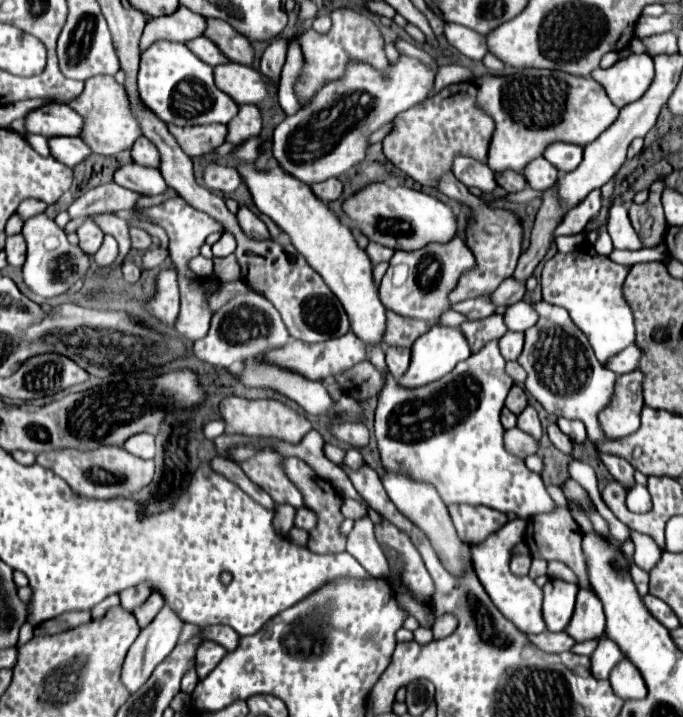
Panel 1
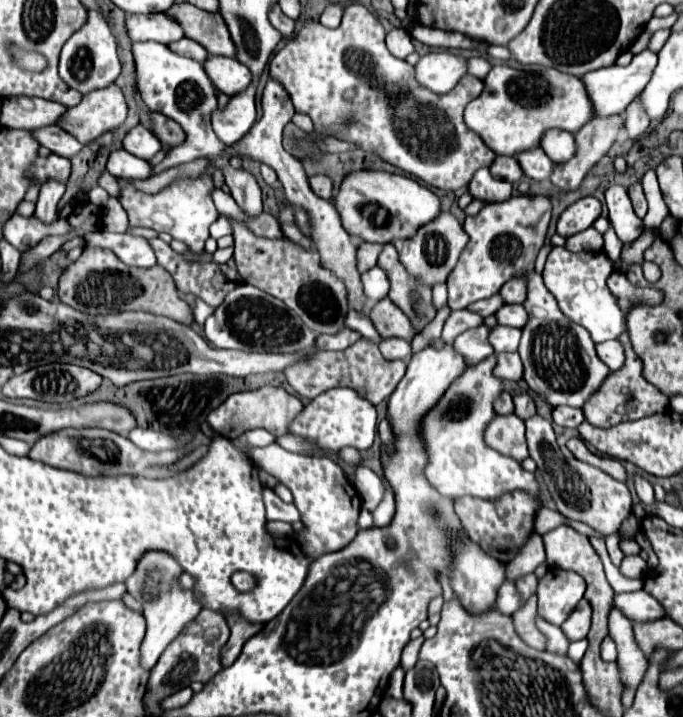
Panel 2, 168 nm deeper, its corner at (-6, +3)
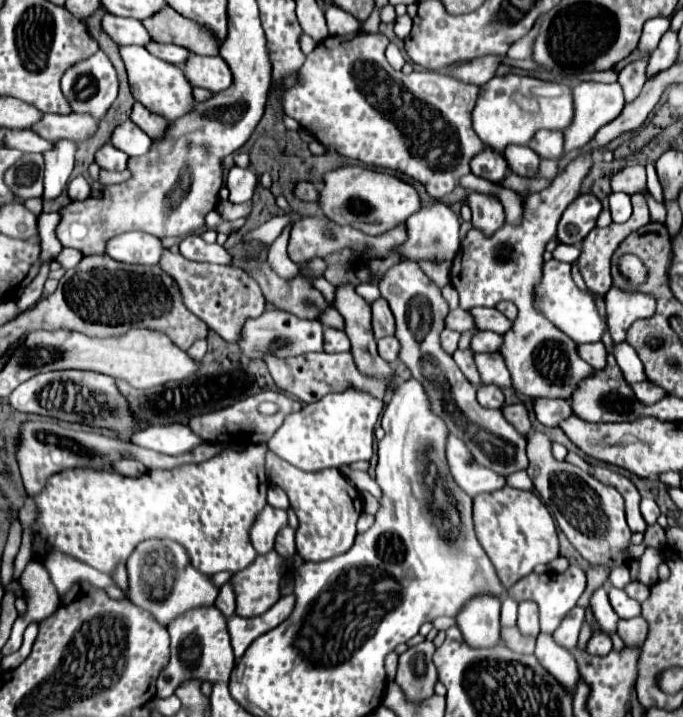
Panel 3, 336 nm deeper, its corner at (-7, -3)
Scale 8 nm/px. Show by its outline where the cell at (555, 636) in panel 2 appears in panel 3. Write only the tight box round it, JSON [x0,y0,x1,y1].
[535,635,579,697]

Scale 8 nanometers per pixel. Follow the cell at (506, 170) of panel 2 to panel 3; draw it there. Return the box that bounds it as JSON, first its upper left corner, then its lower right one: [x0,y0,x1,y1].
[471,147,509,183]

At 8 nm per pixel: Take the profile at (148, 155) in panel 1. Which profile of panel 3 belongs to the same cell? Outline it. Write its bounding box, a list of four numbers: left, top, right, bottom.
[111,121,153,155]

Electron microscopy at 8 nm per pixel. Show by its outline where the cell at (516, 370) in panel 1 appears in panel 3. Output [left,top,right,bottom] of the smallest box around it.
[475,353,511,389]

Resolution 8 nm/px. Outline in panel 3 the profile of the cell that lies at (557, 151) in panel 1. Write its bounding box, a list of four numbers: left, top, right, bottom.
[529,131,563,159]

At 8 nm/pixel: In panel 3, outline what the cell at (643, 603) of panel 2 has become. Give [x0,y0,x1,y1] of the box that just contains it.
[609,587,641,619]

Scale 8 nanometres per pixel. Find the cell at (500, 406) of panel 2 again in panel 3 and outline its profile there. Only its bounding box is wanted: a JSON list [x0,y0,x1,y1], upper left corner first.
[477,385,503,409]

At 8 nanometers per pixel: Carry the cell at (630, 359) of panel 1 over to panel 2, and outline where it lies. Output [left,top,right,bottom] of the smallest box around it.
[596,341,626,371]

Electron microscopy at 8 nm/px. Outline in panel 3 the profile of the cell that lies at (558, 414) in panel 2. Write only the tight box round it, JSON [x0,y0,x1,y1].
[533,399,573,427]

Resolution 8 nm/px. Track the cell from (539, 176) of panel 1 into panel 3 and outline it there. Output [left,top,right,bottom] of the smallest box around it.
[503,147,541,177]

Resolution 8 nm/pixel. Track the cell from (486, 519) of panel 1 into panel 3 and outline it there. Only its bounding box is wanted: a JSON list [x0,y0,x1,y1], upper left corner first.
[473,487,559,589]

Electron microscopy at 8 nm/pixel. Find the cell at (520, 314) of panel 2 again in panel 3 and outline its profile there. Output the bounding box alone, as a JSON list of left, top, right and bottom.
[469,307,511,335]

